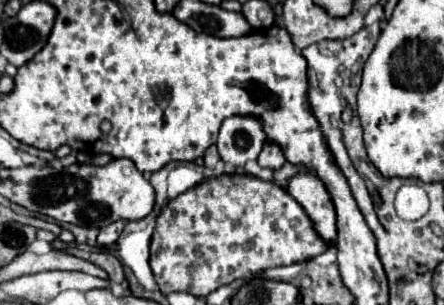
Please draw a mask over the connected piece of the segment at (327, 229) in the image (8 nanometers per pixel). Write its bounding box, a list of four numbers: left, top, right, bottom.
[288,173,336,243]

